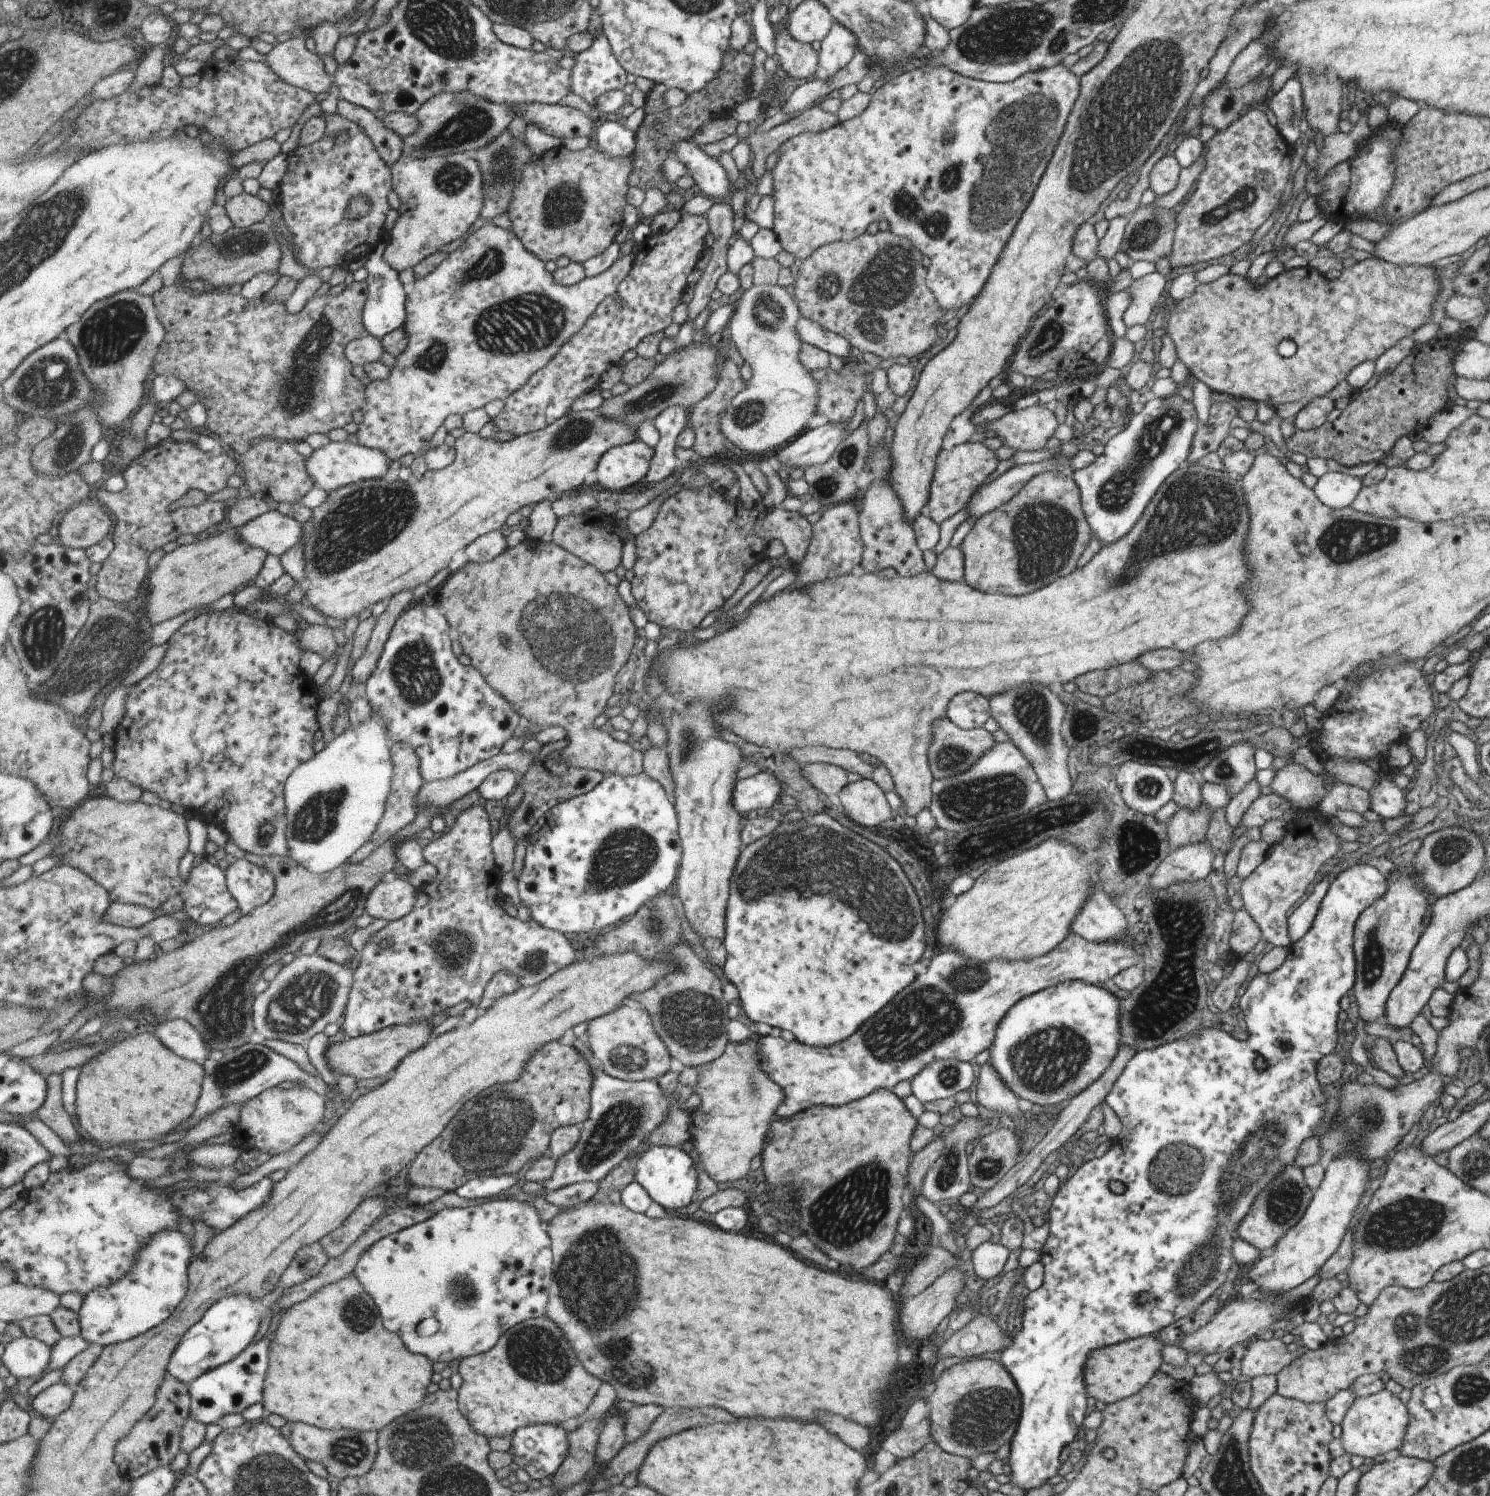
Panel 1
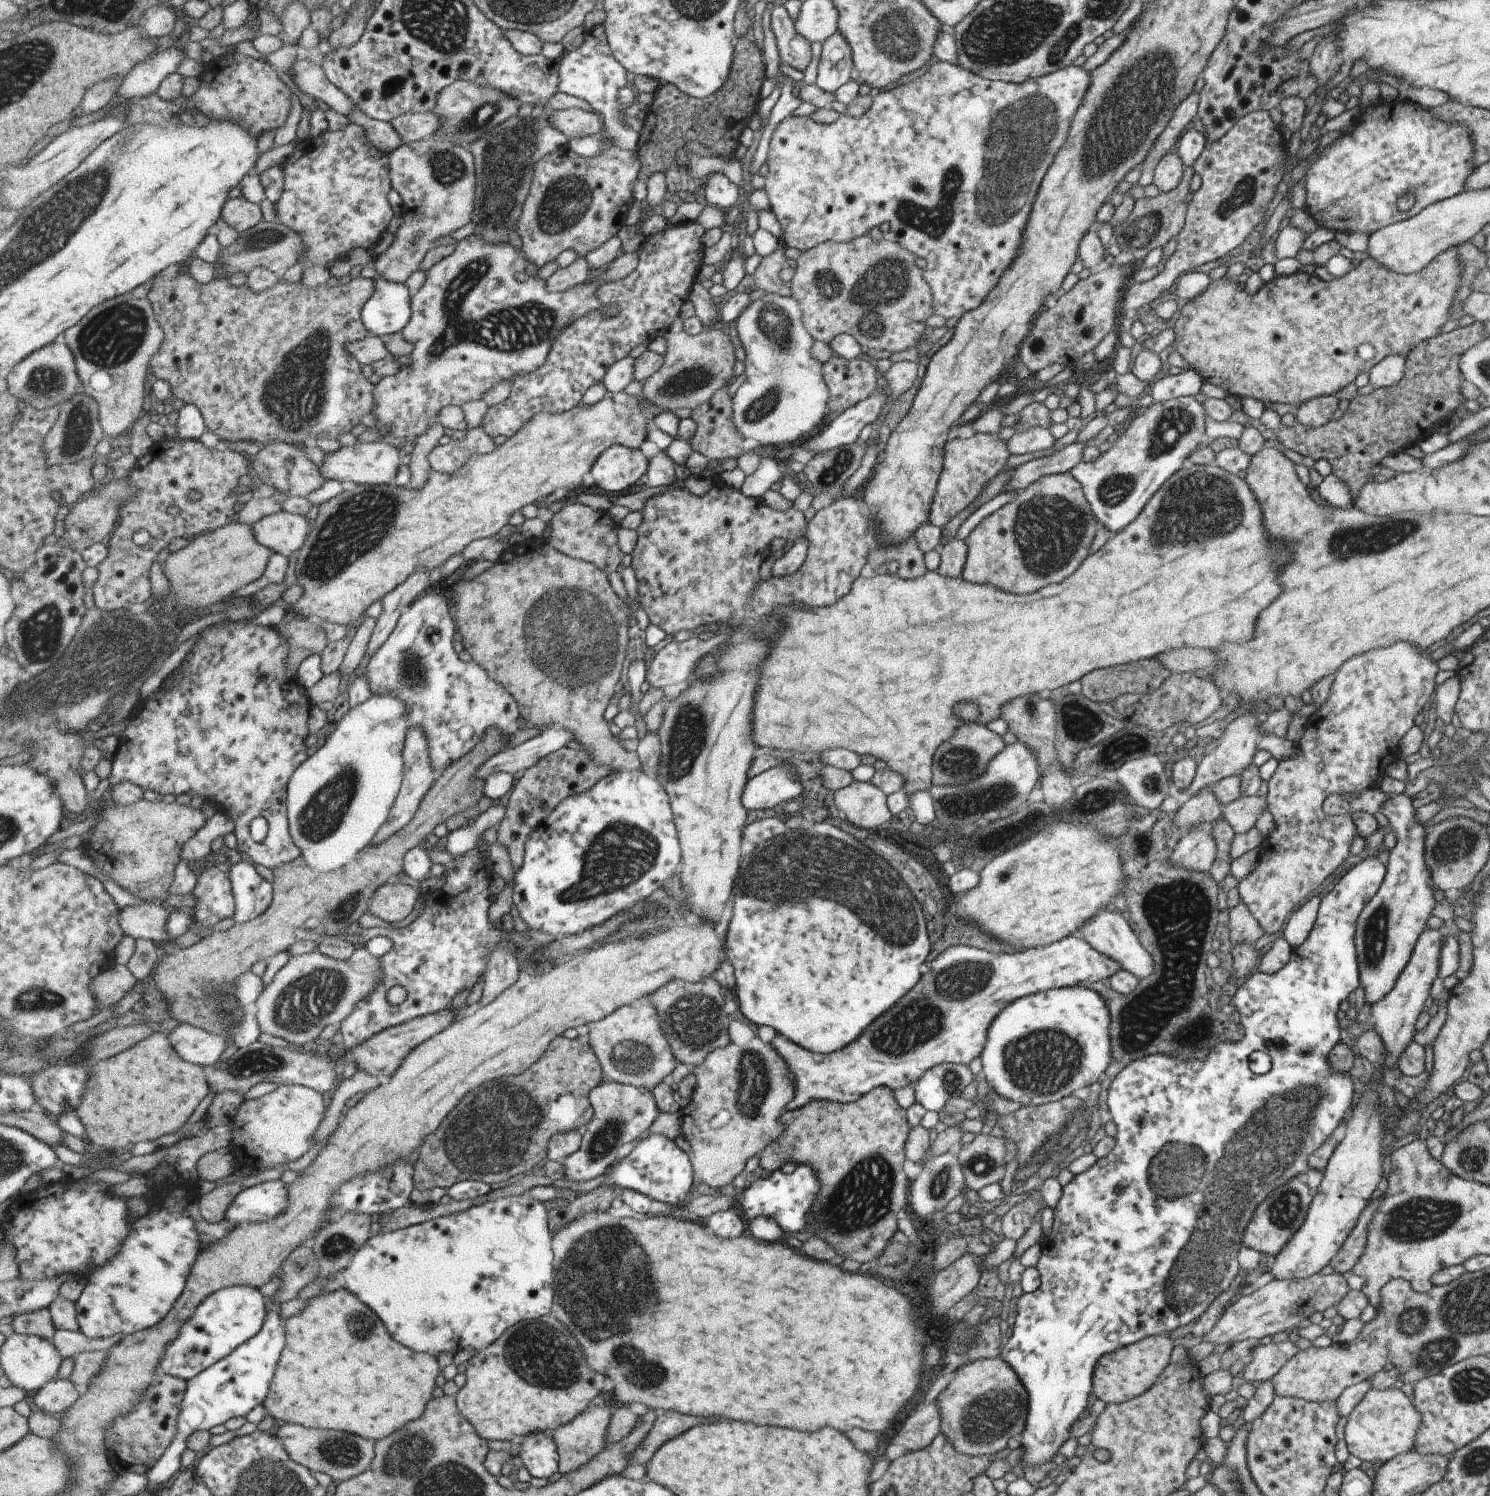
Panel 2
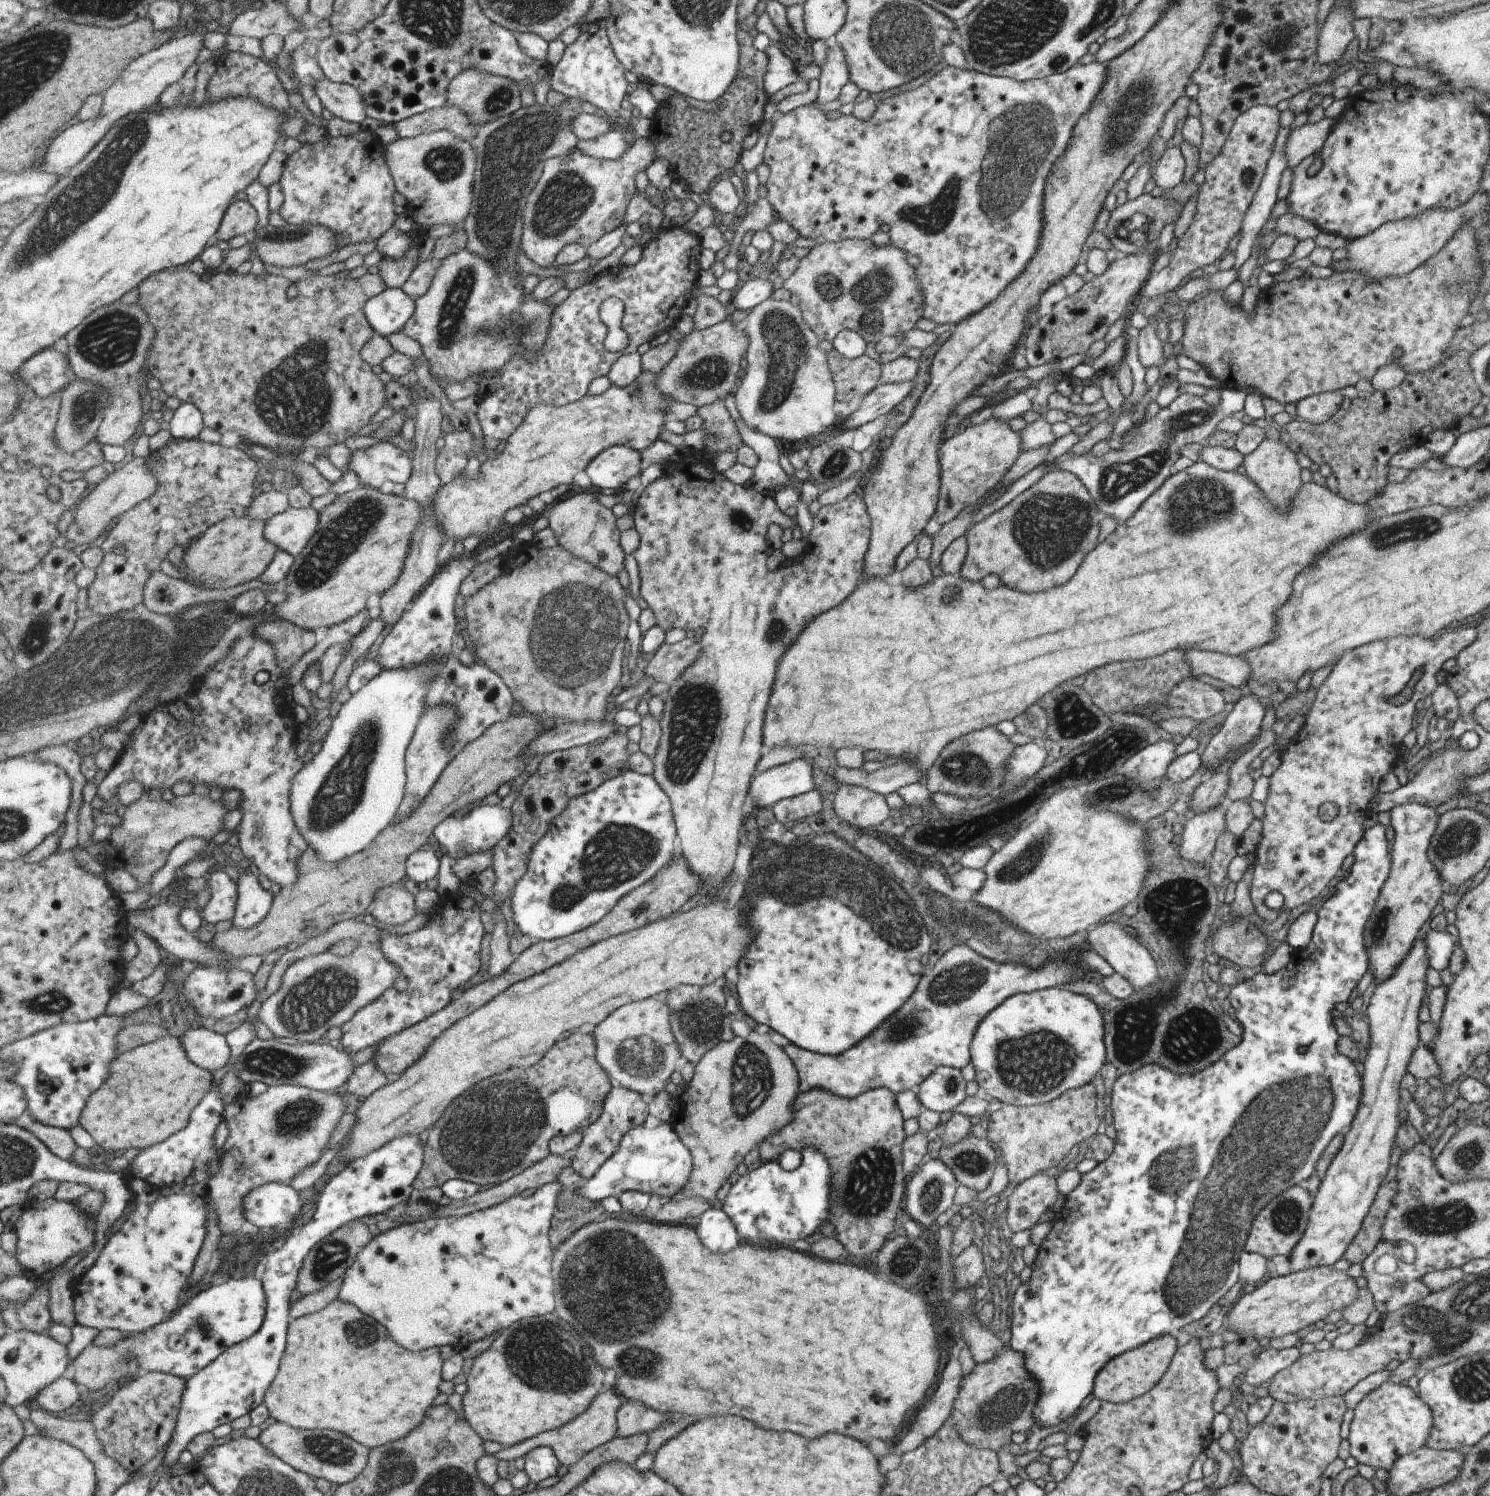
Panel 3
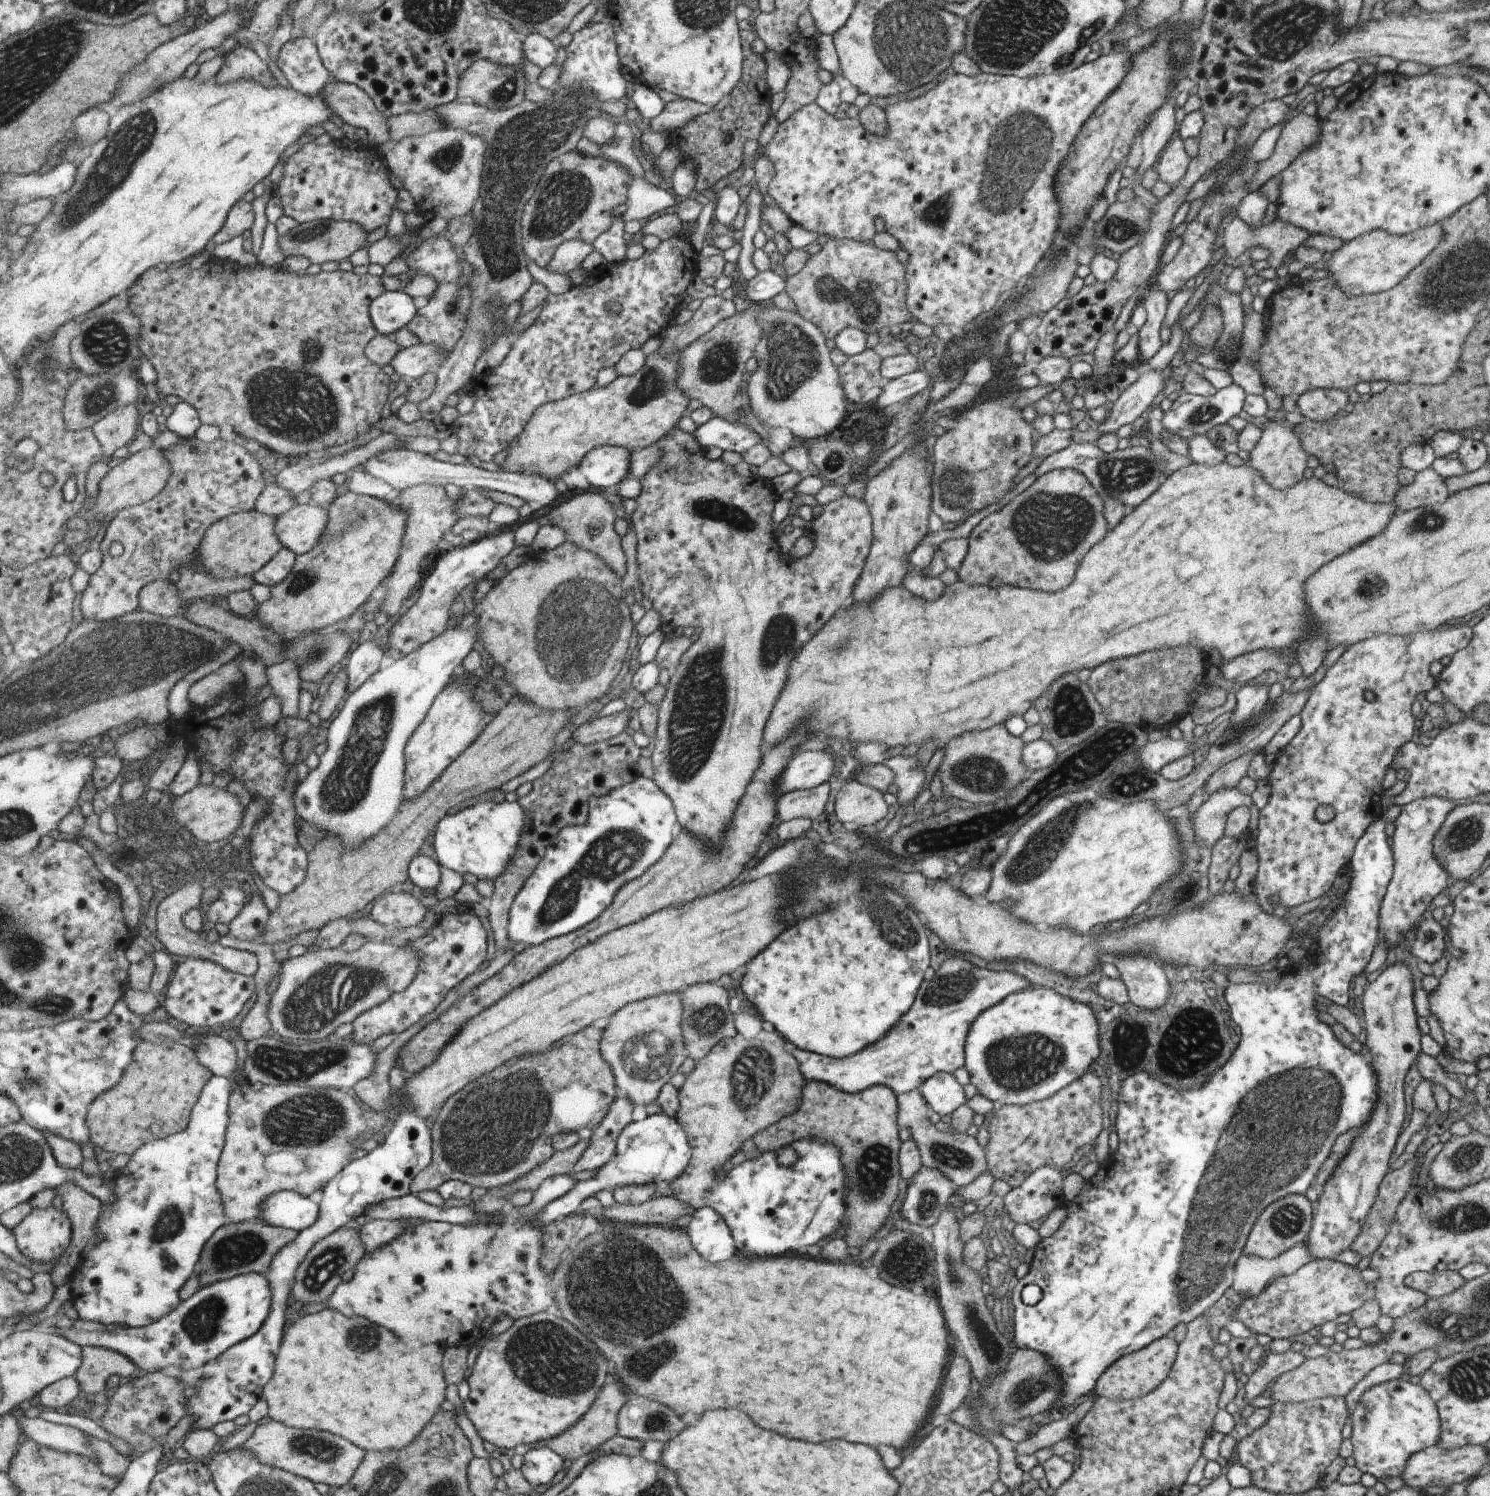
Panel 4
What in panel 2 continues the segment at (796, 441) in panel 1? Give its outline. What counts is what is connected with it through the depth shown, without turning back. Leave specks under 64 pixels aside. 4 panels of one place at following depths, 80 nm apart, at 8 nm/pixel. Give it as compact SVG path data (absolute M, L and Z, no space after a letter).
M884 386L869 395L866 399L856 402L852 407L841 411L836 418L824 424L822 430L813 433L805 441L799 442L796 449L804 448L811 454L826 453L836 446L853 443L863 425L877 424L877 416L881 406L886 408L885 398L890 392Z

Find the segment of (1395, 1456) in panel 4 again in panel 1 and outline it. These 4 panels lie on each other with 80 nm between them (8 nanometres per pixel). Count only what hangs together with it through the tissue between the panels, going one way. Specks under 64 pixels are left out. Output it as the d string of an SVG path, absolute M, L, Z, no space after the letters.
M1381 1389L1367 1396L1354 1398L1339 1425L1344 1452L1348 1455L1359 1455L1363 1459L1372 1459L1388 1450L1398 1450L1405 1427L1408 1426L1408 1412L1397 1396Z

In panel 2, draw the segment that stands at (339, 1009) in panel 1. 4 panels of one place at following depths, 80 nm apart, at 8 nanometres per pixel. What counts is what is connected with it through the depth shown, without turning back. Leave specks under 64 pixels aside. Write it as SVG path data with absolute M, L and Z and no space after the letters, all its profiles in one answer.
M358 945L353 956L346 961L323 955L321 951L313 951L291 957L287 964L279 969L272 982L263 989L261 996L256 1000L254 1013L260 1032L280 1037L290 1044L302 1047L311 1047L320 1042L319 1036L324 1026L333 1024L338 1027L352 1014L357 1001L366 999L382 979L380 958L368 952L365 947Z

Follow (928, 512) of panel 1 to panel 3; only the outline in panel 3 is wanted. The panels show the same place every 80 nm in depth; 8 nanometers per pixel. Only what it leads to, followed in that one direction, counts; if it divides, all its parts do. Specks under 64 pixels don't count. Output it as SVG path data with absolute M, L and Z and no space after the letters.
M991 416L980 424L968 424L961 432L943 439L937 448L939 487L933 520L942 525L969 508L969 504L975 504L977 500L981 500L981 496L989 495L993 488L997 488L1005 472L1011 470L1021 453L1019 444L1020 432L1011 430L1008 423L999 422Z

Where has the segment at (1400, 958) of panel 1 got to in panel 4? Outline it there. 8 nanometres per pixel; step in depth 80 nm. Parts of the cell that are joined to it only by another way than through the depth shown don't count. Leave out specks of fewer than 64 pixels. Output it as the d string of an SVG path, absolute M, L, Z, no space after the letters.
M1443 796L1417 798L1401 805L1397 818L1393 821L1395 832L1389 842L1392 876L1377 914L1376 942L1387 946L1387 951L1400 944L1403 934L1421 920L1421 914L1427 910L1429 902L1447 886L1449 874L1441 868L1437 858L1433 858L1433 838L1453 808L1455 808L1454 802L1445 800Z

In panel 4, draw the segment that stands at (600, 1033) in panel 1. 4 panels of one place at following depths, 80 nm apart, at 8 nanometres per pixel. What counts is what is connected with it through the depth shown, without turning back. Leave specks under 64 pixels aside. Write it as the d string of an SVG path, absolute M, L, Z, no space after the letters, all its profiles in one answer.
M681 992L664 993L621 1008L621 1011L611 1018L607 1028L604 1028L601 1055L614 1071L619 1092L627 1096L631 1102L635 1102L635 1106L645 1107L647 1104L656 1103L661 1092L665 1092L665 1084L669 1084L669 1080L673 1080L677 1072L681 1073L681 1064L689 1060L688 1045L683 1036L683 1016L685 1016L685 1002L681 1000Z

